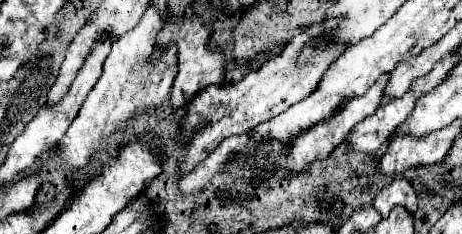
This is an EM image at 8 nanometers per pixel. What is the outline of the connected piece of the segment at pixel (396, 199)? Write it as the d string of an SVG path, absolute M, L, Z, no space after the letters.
M395 179L393 183L389 183L387 187L383 187L377 195L375 195L375 201L373 205L377 207L377 211L387 217L389 211L395 207L395 205L403 205L407 207L411 213L417 211L417 195L415 195L415 189L413 185L407 181L407 179Z

